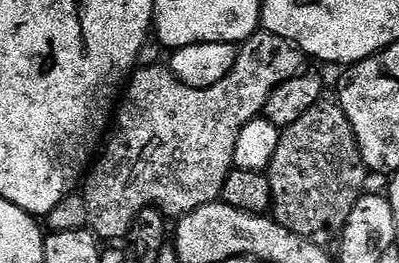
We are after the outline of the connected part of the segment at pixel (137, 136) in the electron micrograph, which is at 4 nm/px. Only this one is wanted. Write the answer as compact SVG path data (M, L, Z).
M260 30L243 41L233 70L229 70L217 86L190 88L175 77L170 67L136 67L114 113L111 141L109 136L93 167L86 173L81 188L85 206L89 209L90 231L100 241L119 242L126 237L134 219L146 208L158 208L164 216L178 218L188 216L206 204L216 203L223 195L225 178L233 171L237 134L241 134L243 127L262 113L265 102L269 102L269 94L273 94L281 82L289 82L289 78L304 71L303 63L305 57L294 44L277 34Z

